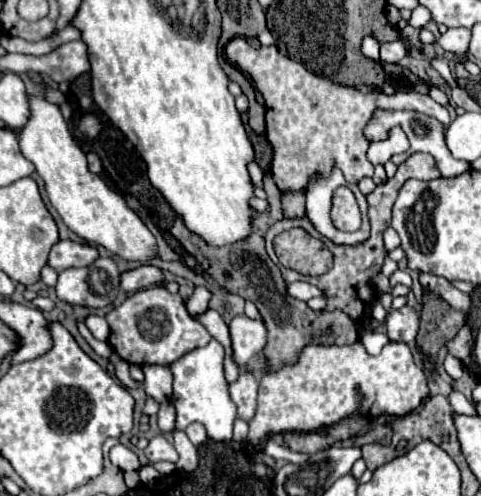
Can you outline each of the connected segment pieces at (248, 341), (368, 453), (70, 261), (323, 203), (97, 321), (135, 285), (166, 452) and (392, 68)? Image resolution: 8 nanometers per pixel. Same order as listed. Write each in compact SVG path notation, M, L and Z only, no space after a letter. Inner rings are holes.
M236 315L230 321L230 337L232 337L232 349L234 349L236 363L246 365L266 345L264 321L250 319L246 315Z
M380 443L362 445L362 453L364 453L364 459L366 459L366 467L370 471L374 471L376 467L380 467L380 465L384 465L388 461L388 455L382 453L382 445Z
M60 239L48 257L48 265L58 273L68 267L86 267L98 257L98 249L88 243L76 243L70 239Z
M334 169L330 177L326 179L318 179L318 181L312 181L306 189L306 217L310 219L310 223L314 225L314 229L328 237L334 245L356 245L362 241L362 233L368 233L370 231L370 221L368 221L368 203L366 203L366 197L360 193L358 185L350 185L346 183L344 175L340 169ZM340 185L346 185L350 191L354 191L356 195L356 201L360 205L360 211L362 211L362 227L354 233L342 233L338 229L334 229L332 221L330 221L330 207L332 207L332 193L336 187Z
M88 315L88 317L86 317L86 325L88 325L88 329L92 331L92 335L94 335L98 341L106 341L106 339L108 339L110 327L108 327L108 323L106 323L104 317Z
M138 265L136 269L130 269L130 271L124 271L120 275L120 285L124 291L138 291L138 289L144 289L144 287L150 287L154 283L164 283L164 277L162 277L162 271L156 269L154 265Z
M156 435L154 439L150 439L148 447L144 449L144 455L150 461L178 461L176 449L164 435Z
M380 63L382 69L386 71L388 83L396 89L396 91L416 91L416 93L428 93L428 85L416 77L412 71L408 71L406 67L398 65L398 63Z

